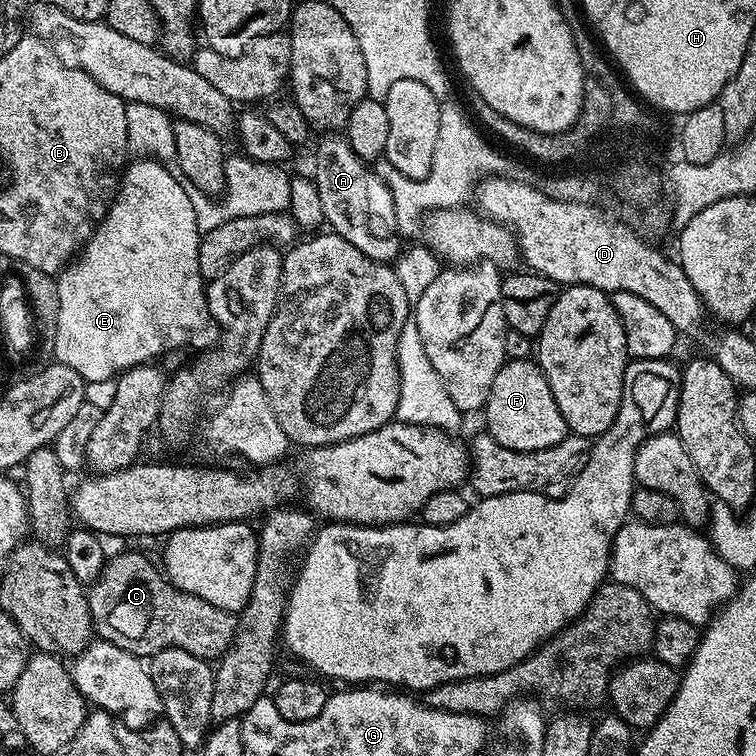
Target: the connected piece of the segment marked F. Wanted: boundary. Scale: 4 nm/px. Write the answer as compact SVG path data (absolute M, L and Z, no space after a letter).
M532 358L508 360L501 366L494 378L494 386L490 386L488 400L482 409L483 416L488 423L487 435L494 437L502 446L519 452L546 450L569 435L558 410L558 402L554 402L554 394L550 394L544 371Z

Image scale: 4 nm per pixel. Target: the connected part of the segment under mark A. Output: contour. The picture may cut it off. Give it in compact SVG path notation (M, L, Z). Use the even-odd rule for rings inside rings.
M324 134L316 144L316 172L318 198L322 201L322 214L327 227L336 235L346 238L350 246L358 246L366 258L374 258L379 264L395 261L402 251L402 240L380 220L395 217L396 208L388 180L375 172L367 160L358 158L347 139L340 134Z

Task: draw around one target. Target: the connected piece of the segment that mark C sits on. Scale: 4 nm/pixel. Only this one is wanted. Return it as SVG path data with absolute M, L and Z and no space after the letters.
M140 552L109 555L104 569L95 581L87 585L86 591L93 633L99 639L126 650L131 656L151 658L167 648L181 648L200 660L216 662L227 652L236 638L237 613L210 606L210 602L204 602L194 594L178 590L168 581L163 571L157 565L155 568Z

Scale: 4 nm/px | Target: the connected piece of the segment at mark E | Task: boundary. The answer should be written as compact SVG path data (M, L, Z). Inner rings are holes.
M155 158L133 159L125 167L120 177L116 195L112 198L112 205L109 206L103 222L92 233L92 237L84 243L75 259L59 273L56 282L58 286L58 326L56 327L56 336L50 341L50 348L56 351L55 359L61 364L70 366L70 370L77 372L85 382L92 385L100 384L103 380L115 381L120 373L125 372L127 368L136 368L140 364L155 361L157 359L155 356L160 356L163 352L172 352L175 348L184 348L187 344L193 344L198 348L196 350L207 350L220 344L221 329L213 320L212 311L208 309L206 281L200 275L200 267L198 266L198 246L201 235L198 230L198 218L194 218L192 196L189 189L178 179L177 173L167 163Z

